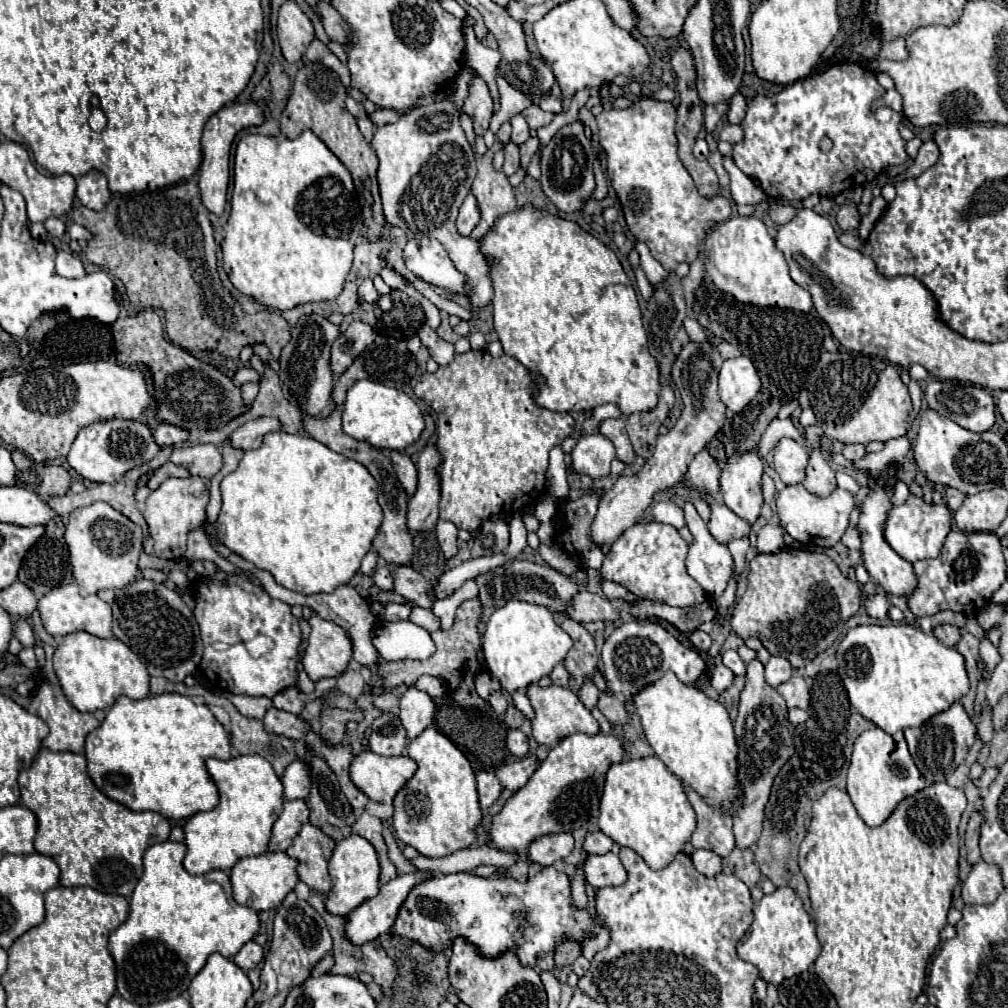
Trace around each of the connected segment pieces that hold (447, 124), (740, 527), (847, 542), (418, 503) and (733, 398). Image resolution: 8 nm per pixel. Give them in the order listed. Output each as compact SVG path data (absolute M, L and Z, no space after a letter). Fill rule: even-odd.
M443 99L415 107L411 113L401 115L399 121L377 127L371 147L379 157L377 179L387 223L405 229L409 237L437 239L455 267L469 277L471 303L479 307L487 305L493 297L493 285L489 279L489 265L479 251L481 241L461 235L455 227L457 209L471 191L471 183L477 175L475 153L459 127L455 103ZM413 177L415 189L411 187Z
M713 501L709 507L711 507L711 517L707 521L707 527L709 527L709 533L719 543L727 545L733 539L749 535L751 527L741 517L737 517L727 505Z
M855 525L855 527L849 527L843 535L843 545L849 547L849 549L859 549L861 547L861 529Z
M425 447L419 453L417 471L419 471L419 487L415 495L409 499L407 509L407 527L411 533L417 531L433 531L439 519L439 477L437 465L441 463L435 447Z
M743 355L727 359L719 371L719 397L733 413L743 411L761 387L757 369Z

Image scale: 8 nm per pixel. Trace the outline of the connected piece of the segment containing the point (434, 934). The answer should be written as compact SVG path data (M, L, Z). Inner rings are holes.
M545 867L533 879L519 883L511 877L477 877L471 873L435 875L413 887L397 913L393 931L401 937L419 941L425 947L443 951L455 937L463 935L477 945L481 955L495 957L507 949L517 949L523 965L535 965L535 959L555 949L555 943L567 935L583 941L591 919L585 909L571 907L569 879L555 867Z

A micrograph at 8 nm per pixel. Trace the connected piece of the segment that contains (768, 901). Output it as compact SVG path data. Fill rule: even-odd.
M779 887L771 895L763 895L757 907L753 907L753 923L737 943L737 953L743 961L753 963L759 969L759 975L773 985L779 985L793 975L801 975L815 963L821 953L821 945L815 937L815 921L791 887Z

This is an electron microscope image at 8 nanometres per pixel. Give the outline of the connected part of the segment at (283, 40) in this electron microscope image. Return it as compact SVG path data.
M287 1L279 9L277 19L277 39L283 51L283 57L289 63L299 61L309 43L315 39L315 29L309 17L301 11L301 7L295 1Z

